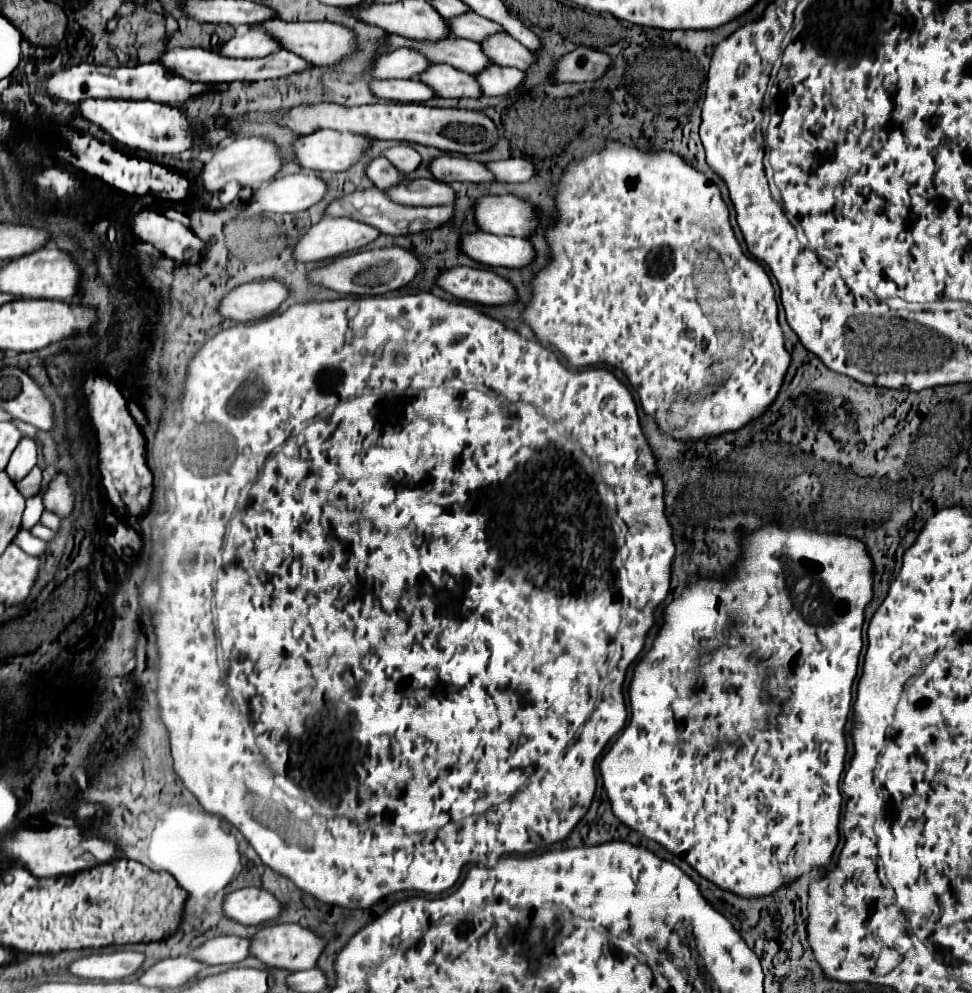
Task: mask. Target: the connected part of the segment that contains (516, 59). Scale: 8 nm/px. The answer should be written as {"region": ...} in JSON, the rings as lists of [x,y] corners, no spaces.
{"region":[[[495,34],[489,40],[485,40],[481,46],[487,52],[487,56],[499,66],[513,66],[525,72],[537,64],[537,56],[531,50],[523,48],[523,44],[519,44],[509,34],[507,36]]]}

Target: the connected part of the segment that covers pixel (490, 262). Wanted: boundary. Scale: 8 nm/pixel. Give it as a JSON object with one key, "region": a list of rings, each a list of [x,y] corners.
{"region":[[[475,232],[463,236],[463,252],[487,266],[525,268],[535,262],[535,248],[525,238],[495,236],[489,232]]]}

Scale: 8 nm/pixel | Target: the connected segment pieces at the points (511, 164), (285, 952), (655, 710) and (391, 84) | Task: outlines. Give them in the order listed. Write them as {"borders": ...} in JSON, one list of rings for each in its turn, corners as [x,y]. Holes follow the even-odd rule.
{"borders":[[[[525,158],[499,160],[499,162],[491,162],[487,166],[495,174],[497,182],[529,182],[537,174],[535,164]]],[[[275,924],[263,928],[251,938],[251,954],[265,962],[269,968],[287,968],[291,972],[309,970],[315,968],[319,956],[323,954],[323,940],[319,940],[315,932],[303,928],[301,924]]],[[[765,526],[753,532],[743,542],[743,560],[737,566],[735,578],[727,584],[719,584],[715,580],[699,580],[689,586],[681,598],[673,600],[665,608],[665,624],[659,630],[653,648],[645,654],[645,658],[635,666],[633,680],[629,686],[629,702],[631,702],[631,718],[625,726],[623,734],[615,740],[609,752],[603,756],[599,768],[603,776],[603,784],[607,788],[607,796],[613,806],[613,814],[629,828],[645,834],[647,838],[663,844],[671,854],[683,856],[703,878],[715,882],[719,888],[731,890],[739,896],[767,896],[773,894],[783,884],[797,880],[801,874],[809,872],[813,866],[823,866],[831,860],[833,850],[839,842],[839,814],[841,814],[841,792],[837,784],[841,780],[841,772],[845,768],[845,722],[851,706],[851,684],[857,674],[857,662],[861,652],[863,610],[873,598],[873,578],[871,578],[871,556],[867,548],[855,540],[839,534],[823,534],[805,528],[781,528],[781,526]],[[723,610],[727,618],[733,620],[733,626],[723,628]],[[771,696],[777,696],[777,708],[769,708],[767,702]],[[685,702],[691,704],[685,708]],[[685,708],[681,714],[687,716],[677,718],[675,712]],[[757,720],[769,720],[763,726],[757,726]],[[757,726],[765,732],[761,734],[763,742],[757,750],[747,748],[743,744],[743,734],[753,732]]],[[[417,78],[411,80],[373,80],[371,90],[379,98],[395,102],[427,102],[439,98],[435,90]]]]}

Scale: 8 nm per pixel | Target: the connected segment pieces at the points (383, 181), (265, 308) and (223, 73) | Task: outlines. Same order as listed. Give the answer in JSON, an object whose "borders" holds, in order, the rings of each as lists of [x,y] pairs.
{"borders":[[[[375,158],[367,168],[367,176],[373,180],[373,184],[381,192],[387,192],[387,188],[401,184],[401,180],[403,180],[401,172],[387,158]]],[[[259,280],[253,284],[237,286],[221,300],[221,314],[237,322],[251,322],[273,314],[287,298],[291,290],[277,280]]],[[[175,48],[165,52],[159,62],[163,62],[171,72],[185,76],[187,80],[193,82],[205,82],[205,84],[229,84],[229,82],[259,82],[259,80],[277,80],[283,76],[291,76],[295,72],[303,72],[307,68],[313,68],[311,62],[303,60],[301,56],[295,56],[293,52],[287,52],[285,48],[265,56],[265,58],[251,58],[251,60],[241,60],[241,58],[227,58],[221,56],[219,52],[205,50],[205,48]]]]}

